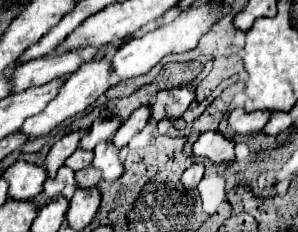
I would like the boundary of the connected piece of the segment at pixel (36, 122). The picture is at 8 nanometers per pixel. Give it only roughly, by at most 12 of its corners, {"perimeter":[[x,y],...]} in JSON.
{"perimeter":[[108,58],[82,64],[46,110],[26,118],[28,140],[50,134],[110,88]]}

